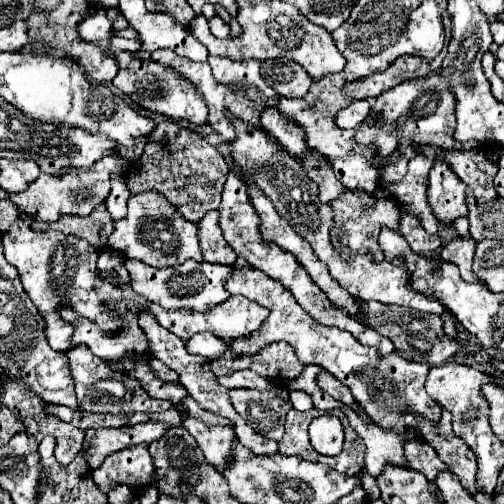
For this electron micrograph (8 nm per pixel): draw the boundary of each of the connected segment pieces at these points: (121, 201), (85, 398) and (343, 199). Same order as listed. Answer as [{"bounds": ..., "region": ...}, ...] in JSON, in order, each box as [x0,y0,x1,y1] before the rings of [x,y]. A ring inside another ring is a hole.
[{"bounds":[105,176,131,220],"region":[[[113,176],[111,178],[111,192],[105,198],[105,206],[107,206],[107,210],[109,210],[113,220],[125,218],[125,214],[127,214],[127,198],[129,196],[131,194],[127,190],[125,178],[123,176]]]},{"bounds":[67,344,171,414],"region":[[[81,344],[67,352],[69,368],[75,380],[75,392],[79,406],[89,412],[107,412],[107,414],[119,414],[119,412],[163,412],[171,408],[169,400],[157,400],[149,398],[145,390],[141,390],[141,384],[137,378],[129,378],[129,374],[121,374],[119,370],[113,370],[105,360],[97,358],[89,346]]]},{"bounds":[331,190,401,262],"region":[[[343,190],[341,196],[331,202],[331,206],[335,210],[333,230],[331,230],[333,244],[341,250],[347,250],[347,252],[359,252],[359,254],[371,252],[375,256],[375,260],[379,262],[383,258],[379,244],[377,244],[377,236],[379,236],[381,228],[391,228],[391,230],[399,232],[397,226],[401,220],[401,210],[393,202],[393,198],[377,198],[377,196],[363,192],[363,190],[355,190],[355,192]]]}]

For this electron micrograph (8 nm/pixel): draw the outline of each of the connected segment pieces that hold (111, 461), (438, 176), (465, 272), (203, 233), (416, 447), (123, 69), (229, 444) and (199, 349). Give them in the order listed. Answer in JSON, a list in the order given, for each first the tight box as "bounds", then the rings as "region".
[{"bounds":[91,446,155,492],"region":[[[131,446],[129,450],[119,450],[117,454],[109,454],[109,458],[105,458],[101,468],[91,470],[91,474],[93,474],[93,482],[99,486],[99,490],[107,492],[113,484],[127,484],[127,486],[133,486],[133,488],[149,486],[153,470],[155,470],[155,466],[151,462],[147,448],[145,446]]]},{"bounds":[427,158,469,226],"region":[[[441,158],[435,160],[429,172],[427,200],[439,224],[451,226],[457,218],[469,214],[469,208],[465,206],[465,182],[461,182]]]},{"bounds":[441,238,481,282],"region":[[[457,238],[457,240],[451,240],[443,252],[441,252],[441,258],[445,262],[453,262],[459,272],[461,272],[461,278],[467,280],[467,282],[481,282],[471,266],[473,266],[473,254],[475,254],[475,240],[463,240],[463,238]]]},{"bounds":[197,210,237,264],"region":[[[217,210],[205,214],[197,228],[199,228],[199,246],[201,246],[201,254],[205,262],[215,262],[215,264],[233,264],[237,254],[233,252],[233,248],[225,242],[219,222],[217,222]]]},{"bounds":[405,440,447,480],"region":[[[423,440],[417,442],[407,442],[405,444],[405,452],[407,452],[407,460],[409,460],[409,468],[423,472],[429,480],[435,480],[435,474],[443,468],[447,468],[441,458],[437,456],[437,452]]]},{"bounds":[113,52,207,124],"region":[[[119,52],[113,56],[119,62],[119,72],[113,78],[113,84],[127,94],[133,102],[137,102],[139,106],[165,114],[167,118],[173,120],[189,120],[193,124],[203,124],[207,122],[207,106],[205,100],[195,94],[195,90],[189,86],[185,88],[181,74],[177,74],[173,68],[165,68],[161,64],[149,62],[149,60],[135,60],[131,56],[131,52]]]},{"bounds":[183,418,235,472],"region":[[[185,418],[183,426],[201,446],[205,460],[217,472],[223,472],[233,464],[235,434],[231,426],[207,426],[197,418]]]},{"bounds":[185,334,227,360],"region":[[[195,334],[185,342],[185,348],[189,350],[189,354],[201,354],[209,360],[219,358],[227,352],[227,344],[213,334]]]}]

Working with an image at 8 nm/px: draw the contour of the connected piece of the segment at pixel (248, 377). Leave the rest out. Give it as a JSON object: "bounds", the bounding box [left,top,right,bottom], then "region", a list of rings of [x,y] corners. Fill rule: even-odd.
{"bounds":[217,370,271,390],"region":[[[251,370],[233,372],[233,374],[217,378],[217,380],[219,380],[219,384],[225,384],[227,388],[257,388],[257,390],[265,390],[271,384],[267,378],[259,378],[259,374],[253,374]]]}

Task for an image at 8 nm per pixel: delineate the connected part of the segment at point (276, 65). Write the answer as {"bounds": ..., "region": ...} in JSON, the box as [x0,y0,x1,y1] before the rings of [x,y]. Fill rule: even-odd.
{"bounds":[261,58,313,98],"region":[[[283,58],[265,60],[261,64],[261,76],[265,76],[267,84],[285,98],[305,98],[313,84],[309,74],[297,62]]]}

